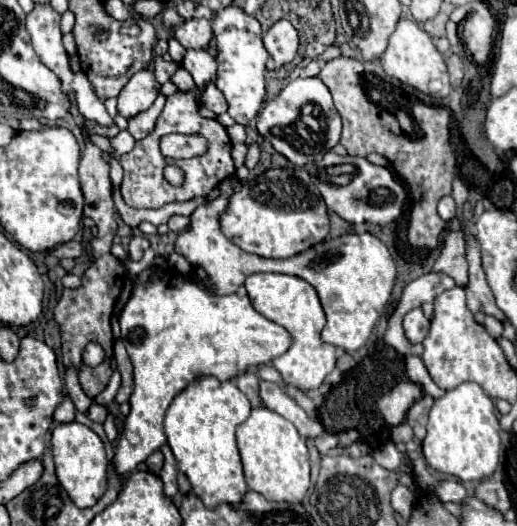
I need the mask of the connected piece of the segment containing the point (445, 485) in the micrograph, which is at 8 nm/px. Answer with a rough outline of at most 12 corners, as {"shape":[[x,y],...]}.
{"shape":[[443,480],[437,494],[443,502],[463,504],[467,490],[455,480]]}

